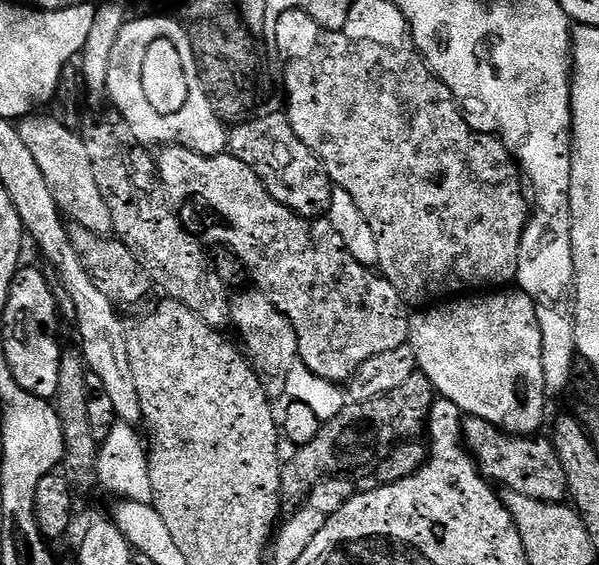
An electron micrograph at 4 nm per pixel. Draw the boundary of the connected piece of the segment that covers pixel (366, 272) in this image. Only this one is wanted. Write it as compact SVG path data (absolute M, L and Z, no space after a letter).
M166 146L159 152L162 152L156 156L159 175L169 195L179 196L186 203L185 223L197 230L207 245L218 244L214 246L233 252L246 265L249 275L263 284L259 285L268 290L279 310L294 323L298 331L298 354L308 369L322 379L346 382L370 358L376 358L376 354L407 347L412 312L402 301L399 285L371 265L356 262L329 219L300 216L276 202L257 172L232 155L205 156L177 146Z

